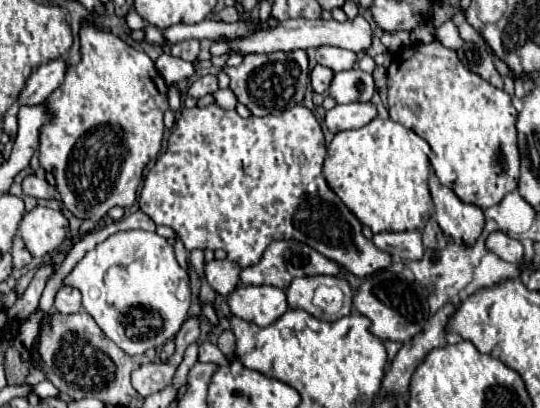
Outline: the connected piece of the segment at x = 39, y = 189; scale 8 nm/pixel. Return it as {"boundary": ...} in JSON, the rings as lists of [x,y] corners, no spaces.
{"boundary":[[[27,176],[23,180],[23,194],[35,196],[35,198],[53,198],[53,186],[47,184],[47,180],[41,180],[37,176]]]}

